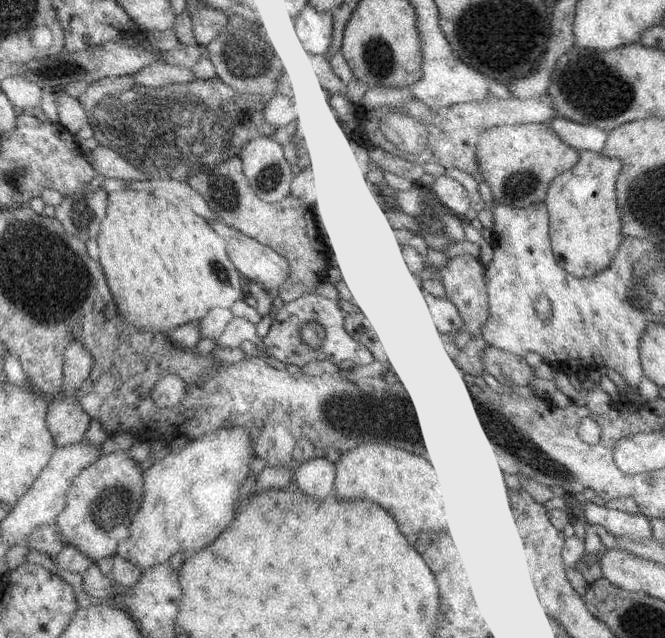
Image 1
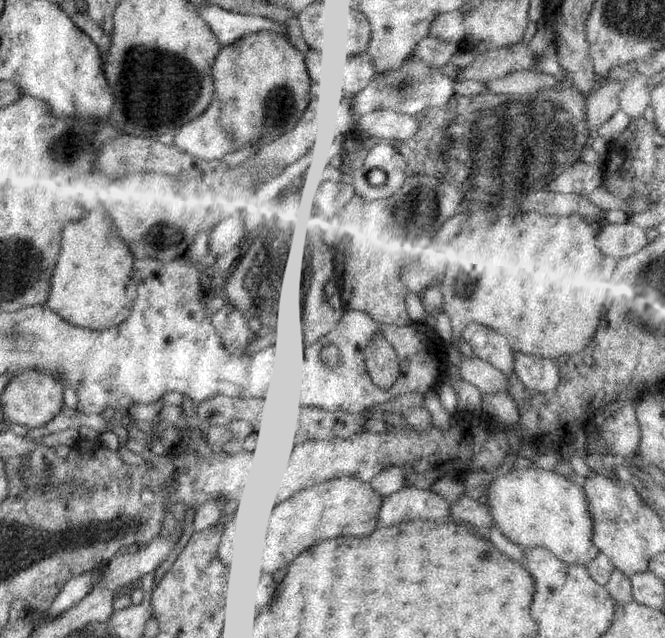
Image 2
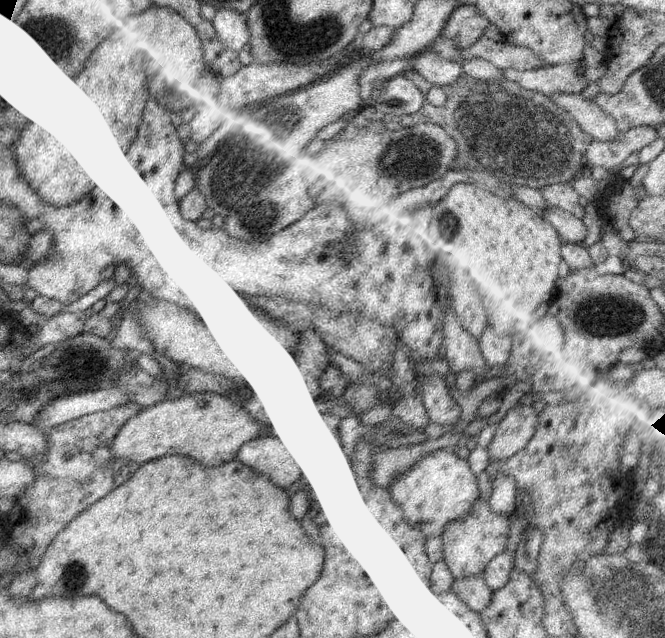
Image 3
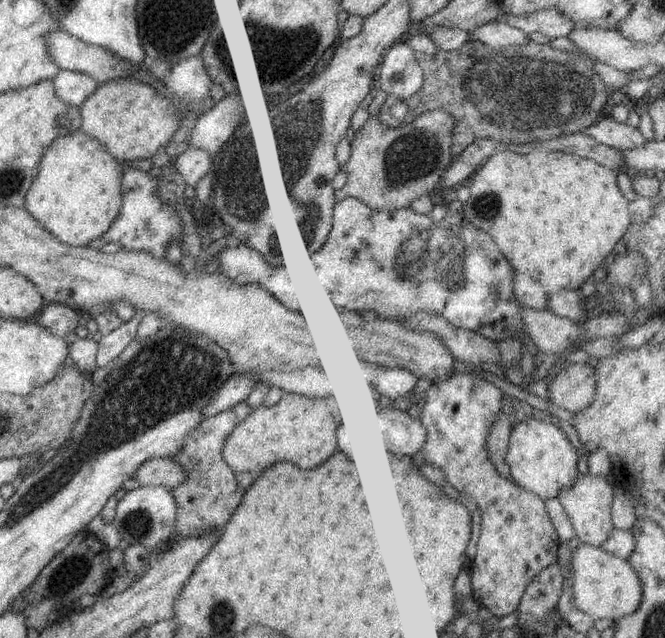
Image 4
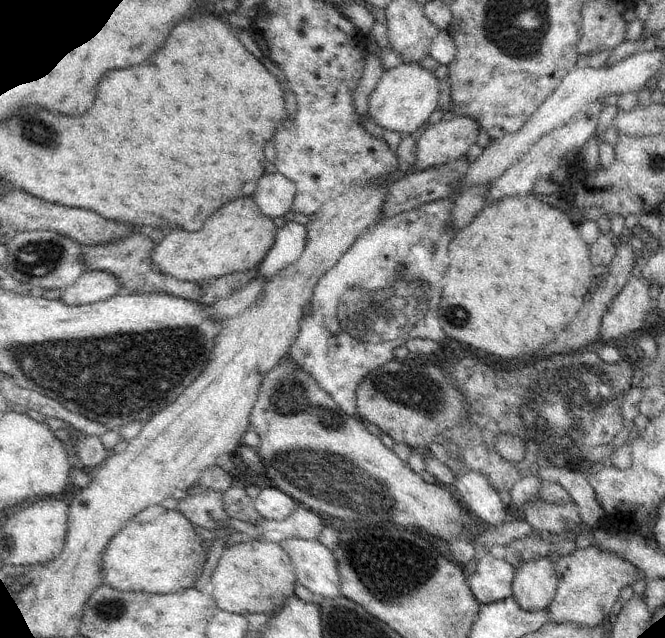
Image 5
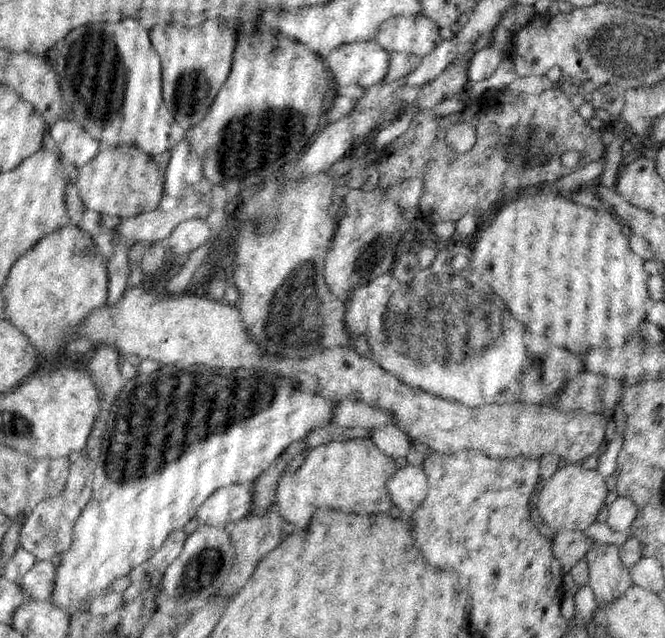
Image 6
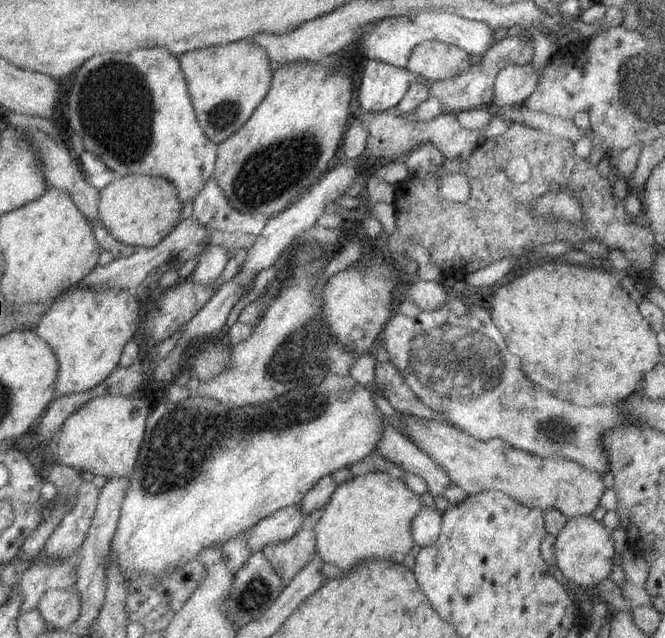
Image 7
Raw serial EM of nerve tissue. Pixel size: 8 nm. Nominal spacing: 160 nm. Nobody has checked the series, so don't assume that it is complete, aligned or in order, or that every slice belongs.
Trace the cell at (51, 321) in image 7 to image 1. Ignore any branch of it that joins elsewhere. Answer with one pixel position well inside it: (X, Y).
(584, 231)

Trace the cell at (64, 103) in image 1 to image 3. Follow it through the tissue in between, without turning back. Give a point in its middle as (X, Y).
(610, 154)

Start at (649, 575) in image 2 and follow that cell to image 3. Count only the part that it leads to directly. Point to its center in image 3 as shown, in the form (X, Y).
(472, 591)

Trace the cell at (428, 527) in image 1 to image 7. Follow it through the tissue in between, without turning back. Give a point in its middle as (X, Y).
(373, 516)

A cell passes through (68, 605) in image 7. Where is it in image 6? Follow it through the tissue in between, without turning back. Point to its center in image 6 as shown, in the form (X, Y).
(40, 581)

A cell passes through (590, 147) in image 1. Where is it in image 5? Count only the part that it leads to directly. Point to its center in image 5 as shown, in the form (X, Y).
(224, 631)

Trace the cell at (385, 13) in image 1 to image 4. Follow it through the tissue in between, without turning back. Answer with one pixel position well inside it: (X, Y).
(286, 19)

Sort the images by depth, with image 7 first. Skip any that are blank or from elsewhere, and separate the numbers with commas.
7, 6, 5, 4, 3, 2, 1

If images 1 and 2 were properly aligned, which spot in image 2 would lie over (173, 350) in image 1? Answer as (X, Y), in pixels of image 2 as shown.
(525, 370)

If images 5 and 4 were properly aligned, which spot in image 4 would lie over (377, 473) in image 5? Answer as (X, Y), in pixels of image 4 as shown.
(317, 137)

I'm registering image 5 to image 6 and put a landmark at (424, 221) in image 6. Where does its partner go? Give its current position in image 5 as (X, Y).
(437, 378)

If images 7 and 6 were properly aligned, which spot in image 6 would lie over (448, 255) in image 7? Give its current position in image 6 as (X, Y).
(437, 213)

